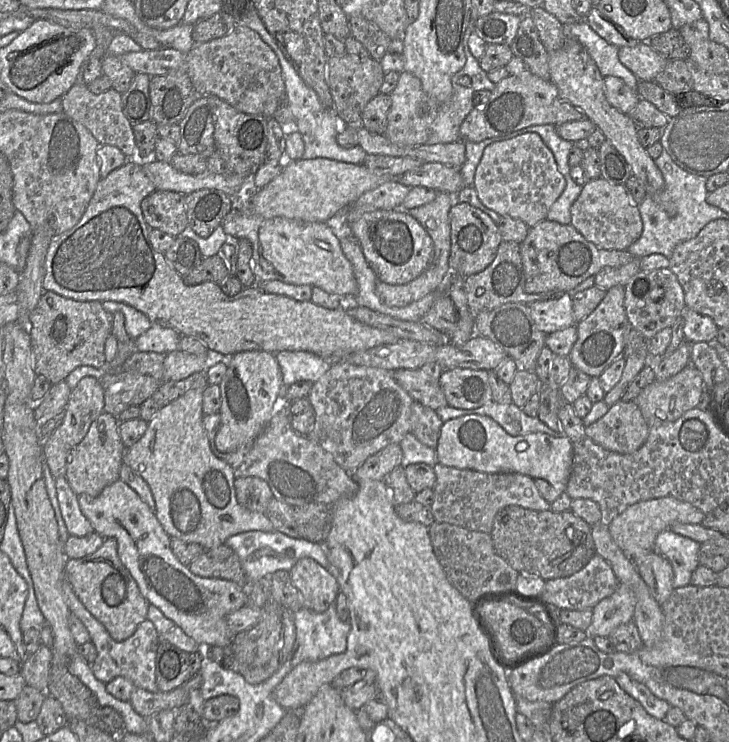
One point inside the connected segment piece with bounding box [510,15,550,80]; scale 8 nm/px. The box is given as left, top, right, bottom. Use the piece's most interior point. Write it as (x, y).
(526, 45)

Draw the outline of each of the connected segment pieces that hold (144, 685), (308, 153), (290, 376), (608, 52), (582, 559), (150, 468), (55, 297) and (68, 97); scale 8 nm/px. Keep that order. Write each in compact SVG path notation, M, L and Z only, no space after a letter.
M64 580L63 594L71 614L75 615L86 627L90 635L90 642L96 648L97 656L91 664L95 677L107 684L116 677L125 677L135 688L145 689L150 692L159 691L156 686L155 659L159 644L159 634L150 620L141 622L135 632L123 641L115 641L106 628L99 622L81 603L73 592L71 586Z
M253 5L247 10L246 14L239 20L239 22L237 22L237 24L243 24L256 31L262 40L271 47L279 60L282 78L285 83L285 103L289 106L295 117L296 129L302 135L304 142L302 159L326 158L344 163L363 164L364 159L367 156L364 149L358 145L349 149L342 148L336 141L338 133L342 132L344 128L347 127L347 123L342 121L336 114L334 102L333 108L331 109L326 109L322 105L317 93L303 81L291 63L286 59L279 48L278 43L266 29Z
M281 351L274 353L282 374L284 387L298 381L316 382L325 374L331 361L311 352Z
M584 19L575 24L563 25L567 35L575 38L595 62L602 77L618 77L631 89L637 91L637 77L618 58L619 47L600 37Z
M506 506L495 515L490 536L497 554L511 567L544 580L568 577L586 566L596 554L591 526L571 510L534 511Z
M201 389L188 390L182 396L161 407L149 420L144 435L125 449L123 463L147 482L156 504L155 515L170 537L197 543L204 549L212 549L223 545L229 537L239 533L272 532L275 529L264 513L249 511L238 504L233 469L213 453L202 423L203 391Z
M44 291L29 316L29 335L33 352L33 368L37 375L45 377L52 385L66 379L69 373L79 366L102 367L106 366L104 346L107 337L112 334L113 315L106 311L100 301L76 301L63 297L53 291Z
M75 83L62 97L62 112L77 121L95 137L99 144L117 147L128 159L136 157L136 143L132 125L122 111L121 94L110 88L94 94L85 83Z

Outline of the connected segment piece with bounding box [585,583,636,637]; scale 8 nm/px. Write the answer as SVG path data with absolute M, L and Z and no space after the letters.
M619 583L612 595L593 607L592 622L585 631L587 636L609 637L618 626L633 621L635 604L636 599L632 590Z

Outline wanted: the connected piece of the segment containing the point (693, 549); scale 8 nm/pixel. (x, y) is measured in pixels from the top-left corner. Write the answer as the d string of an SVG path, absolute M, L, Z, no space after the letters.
M670 529L660 532L656 537L655 550L672 566L674 589L690 584L692 573L700 565L700 547L699 542L672 532Z

